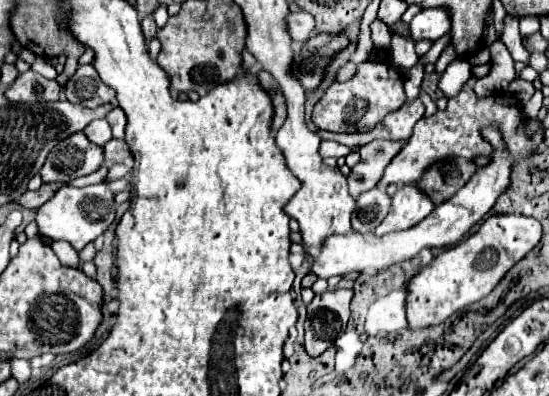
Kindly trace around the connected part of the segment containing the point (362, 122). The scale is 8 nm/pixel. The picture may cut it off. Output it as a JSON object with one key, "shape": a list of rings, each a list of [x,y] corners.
{"shape":[[[387,58],[379,62],[363,62],[359,64],[355,78],[349,82],[335,82],[323,94],[313,110],[313,124],[327,132],[367,132],[375,128],[383,116],[397,110],[405,102],[403,80],[405,76],[395,66],[391,66]]]}

